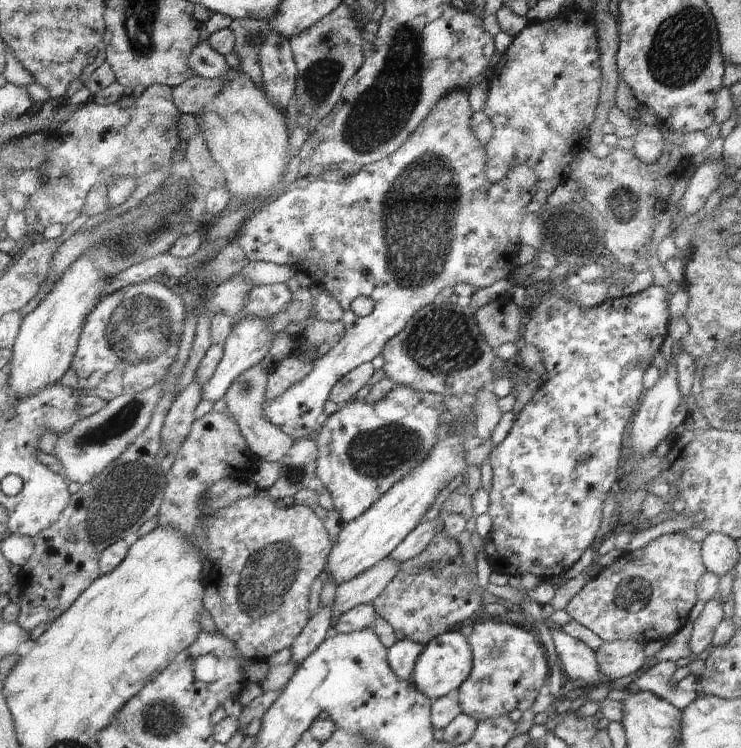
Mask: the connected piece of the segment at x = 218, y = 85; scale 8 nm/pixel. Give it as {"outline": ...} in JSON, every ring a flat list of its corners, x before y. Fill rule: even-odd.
{"outline":[[193,75,183,84,171,88,171,100,177,106,177,110,183,114,195,115,203,106,207,106,210,98,225,86,222,77,206,79,199,75]]}

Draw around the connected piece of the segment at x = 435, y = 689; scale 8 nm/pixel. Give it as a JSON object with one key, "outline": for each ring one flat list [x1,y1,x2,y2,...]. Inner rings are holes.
{"outline":[[447,631,431,640,416,662,412,681,431,700,456,693,472,673,474,654,469,639,460,631]]}

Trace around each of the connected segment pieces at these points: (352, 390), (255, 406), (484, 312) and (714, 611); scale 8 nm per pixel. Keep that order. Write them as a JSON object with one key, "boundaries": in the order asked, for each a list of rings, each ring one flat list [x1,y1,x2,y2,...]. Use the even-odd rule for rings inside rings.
{"boundaries":[[[371,362,363,363,356,369,349,371,340,381,333,387,330,400,335,403,344,403,357,399,357,394,362,392,361,388,368,388,367,382,375,372,375,366]],[[261,363,253,365,246,371,243,371,235,379,235,382,232,382,223,400,226,404,226,410,237,421,244,439,249,443,251,450,258,456,259,461,271,462,281,461,283,456,286,457,297,441,291,438,284,430,269,422,269,419,265,416,264,408,269,402,266,397,269,375,269,370]],[[499,297,496,301,480,307,475,315,485,340,493,350,496,350,507,342,517,346,522,343,519,328,525,312,525,309,517,308,509,297]],[[715,596,708,600,691,628,688,650,691,657,702,657,712,644,713,629,723,619,722,602]]]}

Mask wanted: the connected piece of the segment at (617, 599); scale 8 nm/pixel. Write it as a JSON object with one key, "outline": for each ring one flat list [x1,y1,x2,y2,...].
{"outline":[[682,531,665,533,634,551,621,552,616,560,604,566,567,602,564,611,575,622,589,628,605,643,632,640,641,644,664,640,675,634,687,621,690,608,698,600,695,585,705,572,700,557,700,542,689,539]]}

